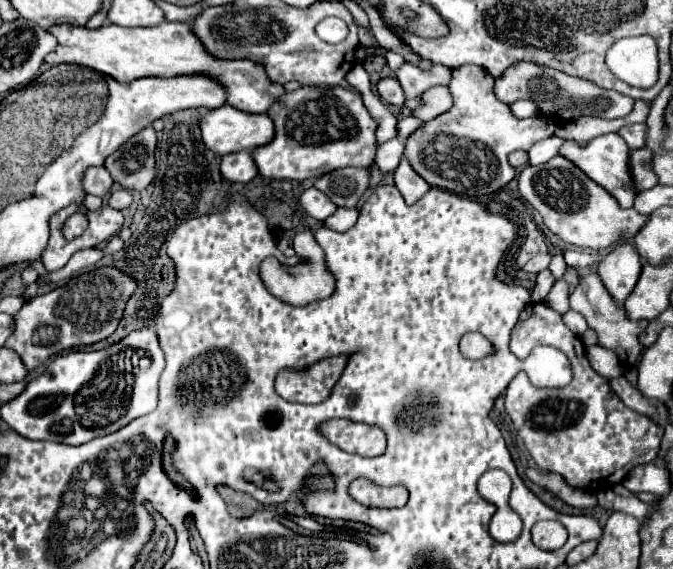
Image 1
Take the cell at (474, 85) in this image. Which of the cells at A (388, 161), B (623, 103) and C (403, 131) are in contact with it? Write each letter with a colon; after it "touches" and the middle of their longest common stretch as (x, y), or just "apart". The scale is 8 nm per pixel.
A: touches (403, 149)
B: touches (497, 96)
C: touches (412, 132)

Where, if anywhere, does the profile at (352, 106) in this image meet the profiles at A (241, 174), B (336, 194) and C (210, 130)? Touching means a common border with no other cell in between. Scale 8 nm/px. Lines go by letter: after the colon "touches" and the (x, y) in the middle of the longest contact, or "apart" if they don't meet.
A: touches (254, 163)
B: touches (340, 168)
C: touches (273, 132)

